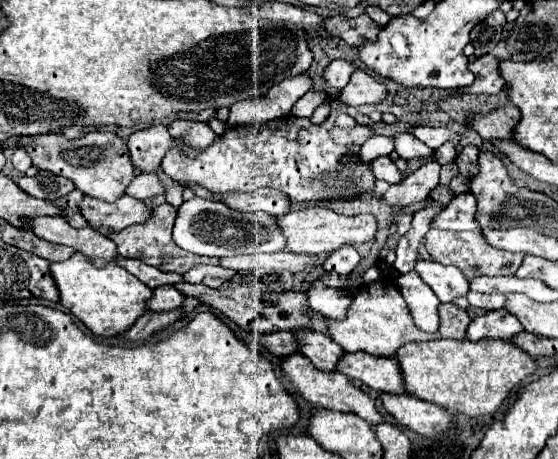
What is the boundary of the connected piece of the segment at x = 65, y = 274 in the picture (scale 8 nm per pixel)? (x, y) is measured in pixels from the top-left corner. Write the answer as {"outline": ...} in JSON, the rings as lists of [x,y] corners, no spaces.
{"outline":[[[73,254],[65,262],[51,264],[51,274],[61,292],[61,304],[75,314],[95,336],[117,336],[129,330],[139,316],[147,312],[147,300],[153,290],[143,284],[137,276],[129,274],[117,264],[107,264],[105,268],[95,268],[91,258],[83,254]]]}

